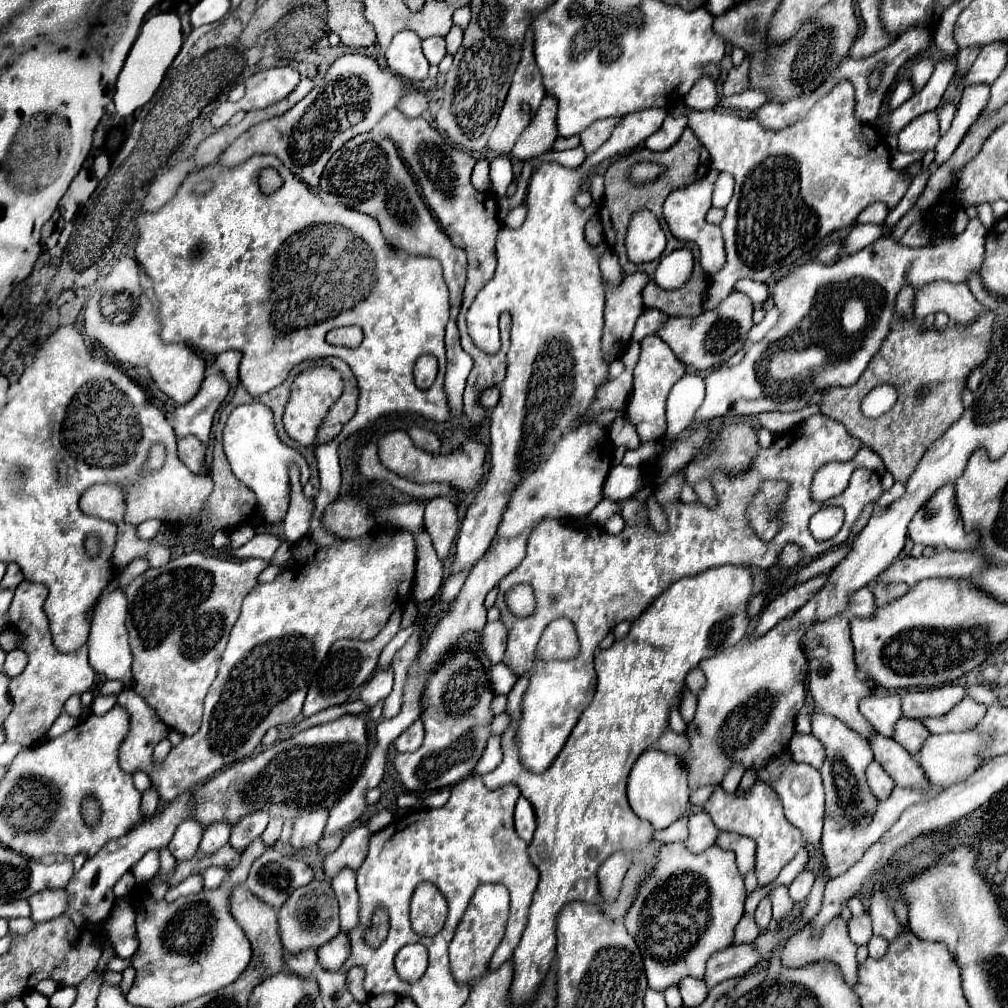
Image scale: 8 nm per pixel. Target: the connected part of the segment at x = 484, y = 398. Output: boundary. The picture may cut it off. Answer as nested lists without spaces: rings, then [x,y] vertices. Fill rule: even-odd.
[[[493,386],[488,388],[481,394],[481,404],[485,406],[487,409],[494,408],[500,398],[500,391],[498,386]]]

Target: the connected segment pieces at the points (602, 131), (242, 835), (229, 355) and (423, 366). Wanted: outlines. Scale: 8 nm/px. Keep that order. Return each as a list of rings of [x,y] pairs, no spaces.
[[[618,118],[597,120],[579,134],[586,155],[595,152],[605,140],[609,140],[609,136],[613,134],[613,126],[617,126],[618,121]]]
[[[255,812],[245,816],[231,830],[231,840],[229,840],[231,846],[237,852],[243,852],[249,846],[249,842],[253,842],[253,838],[259,838],[263,834],[263,830],[267,828],[267,822],[269,822],[269,814],[265,812]]]
[[[223,352],[223,354],[217,356],[217,360],[215,360],[213,366],[217,366],[231,384],[235,384],[239,362],[241,362],[241,354],[239,352]]]
[[[421,356],[415,362],[415,384],[419,388],[429,388],[437,376],[437,360],[433,356]]]

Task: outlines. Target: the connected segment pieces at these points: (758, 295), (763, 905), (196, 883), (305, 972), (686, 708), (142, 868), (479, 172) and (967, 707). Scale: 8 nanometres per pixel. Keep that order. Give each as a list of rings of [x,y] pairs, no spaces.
[[[739,280],[735,284],[735,290],[747,294],[755,306],[761,306],[769,298],[769,288],[763,282],[753,282],[753,280]]]
[[[765,896],[759,902],[759,906],[755,910],[755,922],[759,924],[761,930],[765,930],[765,926],[771,922],[771,900],[769,900],[769,896]]]
[[[193,874],[193,876],[185,878],[185,882],[179,882],[177,886],[173,886],[173,888],[167,892],[165,900],[167,900],[167,902],[173,902],[173,900],[177,900],[179,896],[185,896],[185,894],[197,894],[197,892],[201,892],[201,890],[203,890],[201,876],[199,876],[199,874]]]
[[[303,950],[299,954],[285,954],[285,964],[293,974],[301,978],[313,978],[313,970],[317,968],[317,952]]]
[[[685,688],[683,696],[681,696],[681,708],[679,708],[679,712],[681,712],[685,724],[689,724],[689,722],[693,720],[693,714],[695,714],[695,710],[697,710],[695,704],[697,704],[697,698]]]
[[[159,850],[147,852],[135,866],[133,866],[133,876],[137,883],[151,880],[160,869]]]
[[[479,160],[473,168],[473,186],[479,192],[487,192],[491,188],[491,180],[489,180],[489,162],[487,160]]]
[[[965,696],[951,712],[947,712],[941,718],[925,718],[923,724],[929,728],[931,734],[945,734],[945,732],[965,732],[977,726],[981,722],[981,716],[985,716],[987,706],[975,702],[973,698]]]

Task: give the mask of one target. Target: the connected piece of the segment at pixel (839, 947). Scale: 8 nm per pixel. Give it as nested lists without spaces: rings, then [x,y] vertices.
[[[835,918],[823,930],[823,934],[819,938],[811,936],[811,926],[809,924],[801,932],[797,932],[793,938],[789,938],[787,946],[781,952],[781,966],[785,966],[785,968],[789,968],[789,966],[807,966],[807,964],[821,962],[821,960],[835,962],[843,970],[845,982],[849,982],[851,986],[855,986],[857,984],[857,958],[855,958],[855,952],[857,952],[857,944],[849,938],[847,922],[843,918]]]

